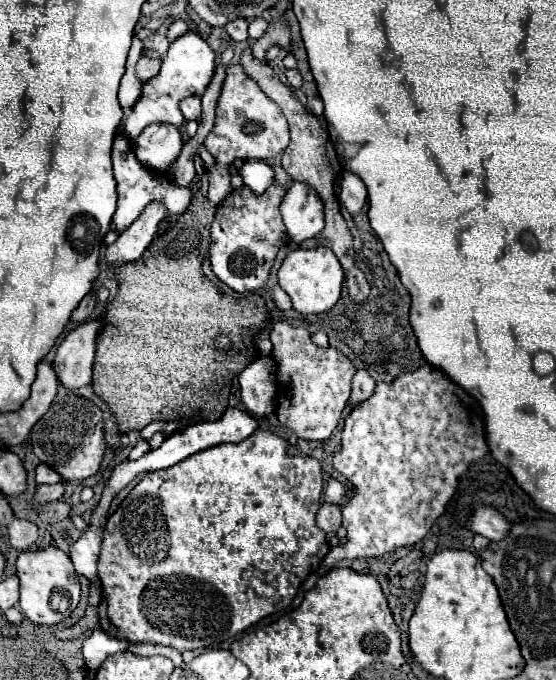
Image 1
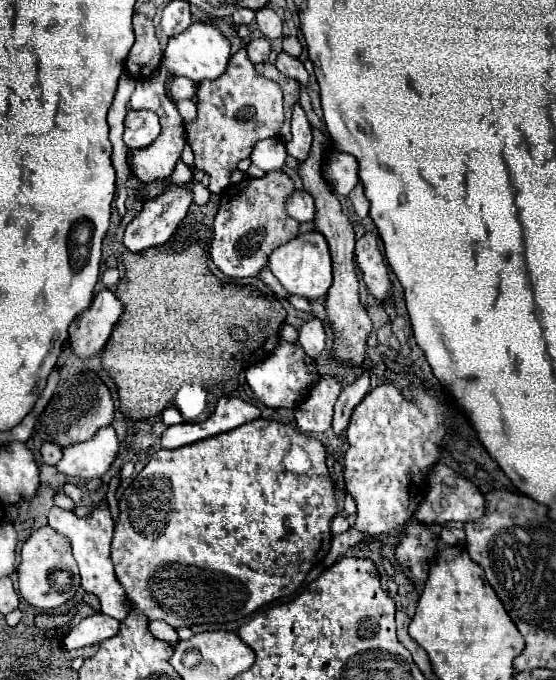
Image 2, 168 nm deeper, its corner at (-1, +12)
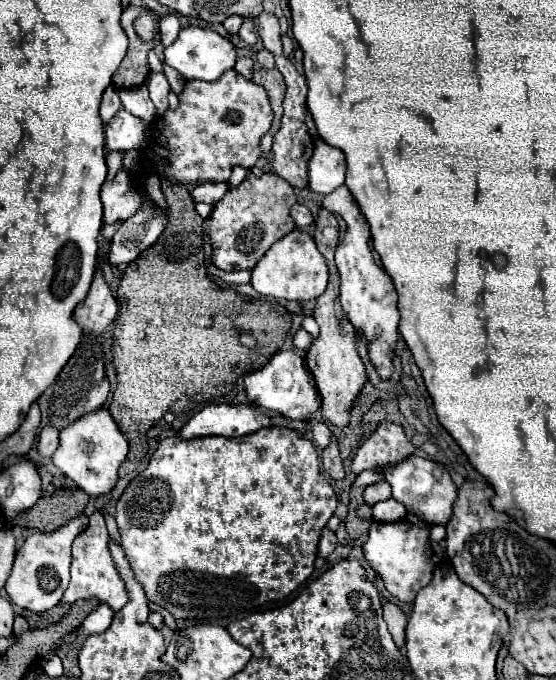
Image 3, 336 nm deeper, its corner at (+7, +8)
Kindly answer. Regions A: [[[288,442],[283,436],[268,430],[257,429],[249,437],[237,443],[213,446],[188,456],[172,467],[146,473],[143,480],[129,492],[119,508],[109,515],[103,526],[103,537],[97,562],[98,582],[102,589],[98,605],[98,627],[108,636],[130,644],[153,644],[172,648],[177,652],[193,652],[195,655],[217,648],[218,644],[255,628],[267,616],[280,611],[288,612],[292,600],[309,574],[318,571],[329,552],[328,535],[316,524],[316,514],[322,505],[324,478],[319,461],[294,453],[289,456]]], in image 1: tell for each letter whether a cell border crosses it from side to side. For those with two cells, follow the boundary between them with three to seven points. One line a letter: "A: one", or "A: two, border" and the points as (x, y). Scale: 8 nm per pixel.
A: one

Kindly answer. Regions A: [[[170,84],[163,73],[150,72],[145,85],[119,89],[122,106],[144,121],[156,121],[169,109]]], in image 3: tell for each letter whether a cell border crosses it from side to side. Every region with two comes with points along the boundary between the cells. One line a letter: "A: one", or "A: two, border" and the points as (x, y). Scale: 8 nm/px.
A: two, border (145, 84), (148, 89), (149, 98), (154, 106), (153, 120)

